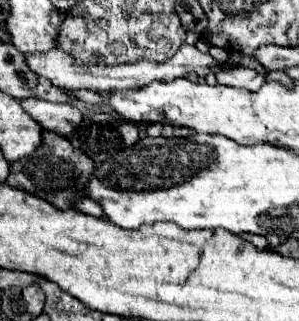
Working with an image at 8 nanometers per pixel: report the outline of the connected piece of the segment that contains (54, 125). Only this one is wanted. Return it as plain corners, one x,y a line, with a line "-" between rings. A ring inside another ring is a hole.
26,99
26,113
30,113
46,131
68,137
82,123
82,111
74,105
58,105
42,99

